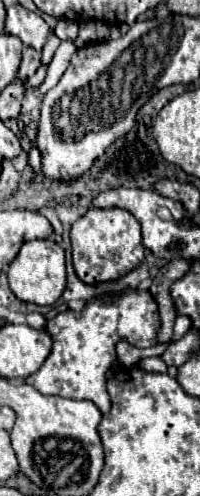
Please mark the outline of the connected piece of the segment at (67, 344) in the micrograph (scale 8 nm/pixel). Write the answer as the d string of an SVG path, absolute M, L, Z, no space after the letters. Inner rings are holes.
M125 289L117 295L103 295L87 301L81 311L63 311L47 321L45 331L53 339L53 347L45 363L25 379L43 395L61 395L69 399L93 401L105 415L111 409L109 393L105 389L105 373L117 359L115 345L127 341L137 347L155 345L157 331L161 327L159 309L149 291Z

